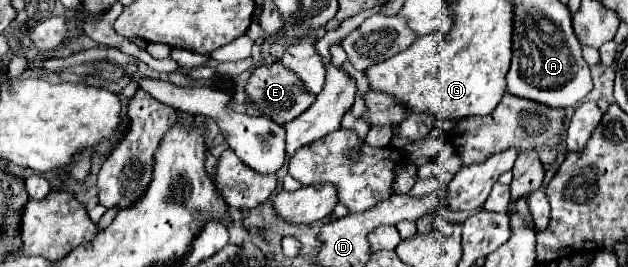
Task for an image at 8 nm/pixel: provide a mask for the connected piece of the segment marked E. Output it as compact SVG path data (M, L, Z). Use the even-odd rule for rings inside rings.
M273 62L273 64L263 64L259 68L253 70L249 82L247 82L247 94L251 98L251 102L261 108L267 116L271 116L277 124L287 124L293 118L297 118L299 114L303 114L311 104L313 104L313 96L309 92L305 92L305 88L301 86L299 78L287 70L281 62Z

